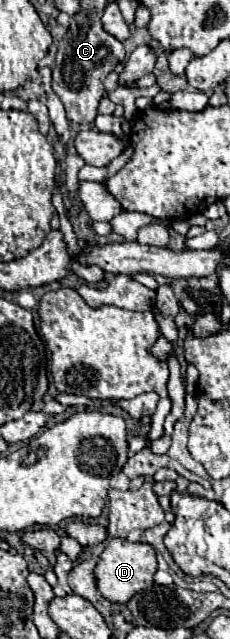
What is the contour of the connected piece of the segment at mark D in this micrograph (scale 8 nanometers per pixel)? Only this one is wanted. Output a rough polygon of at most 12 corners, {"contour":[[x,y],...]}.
{"contour":[[112,539],[94,579],[110,603],[152,585],[156,551]]}

